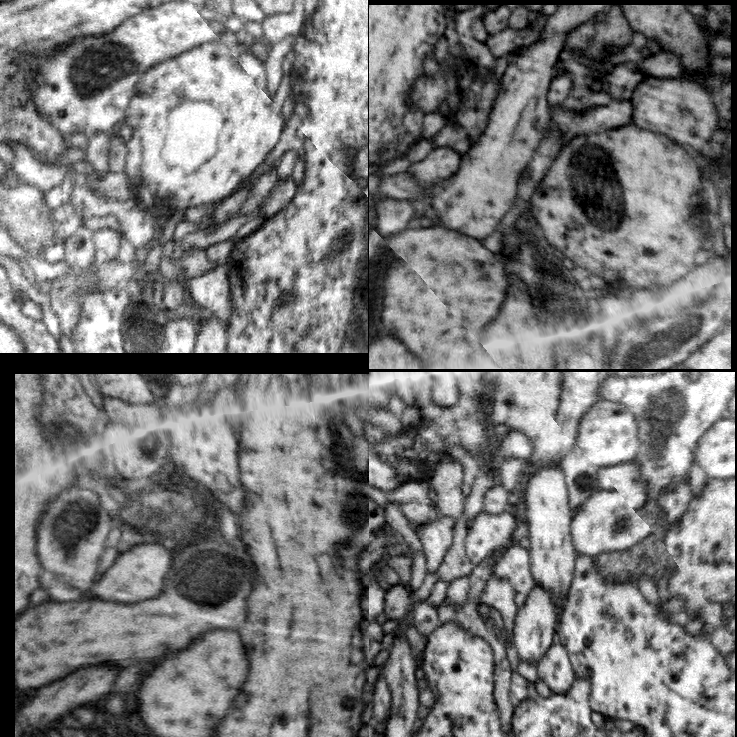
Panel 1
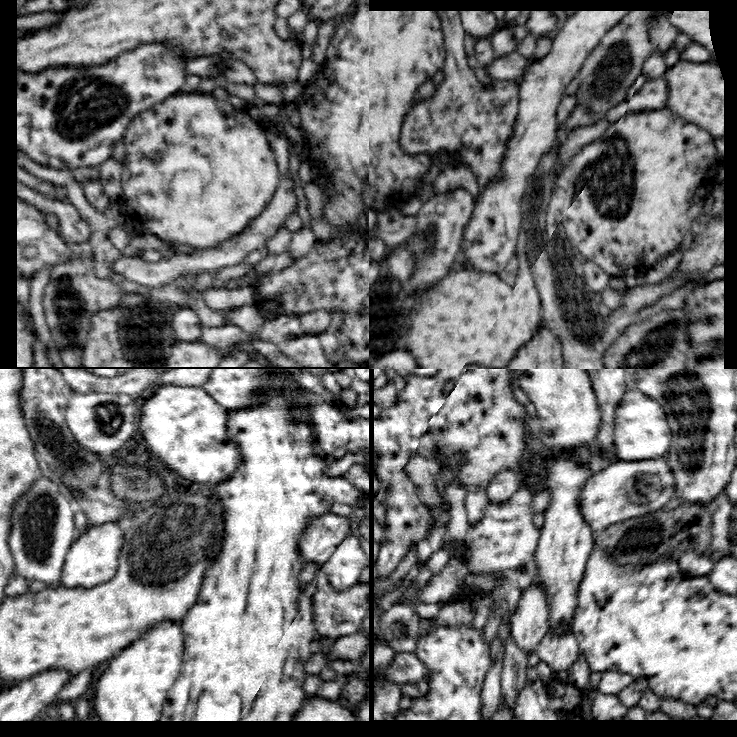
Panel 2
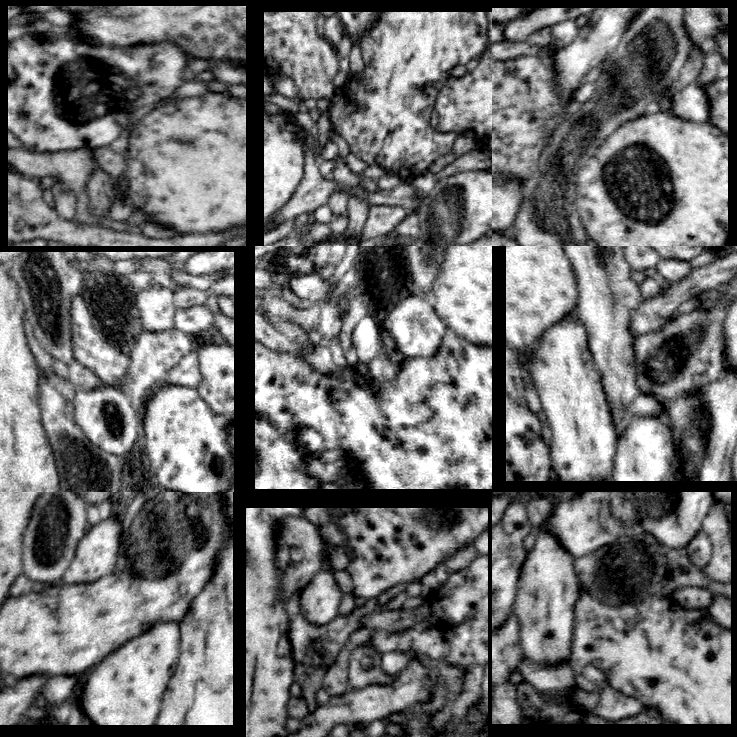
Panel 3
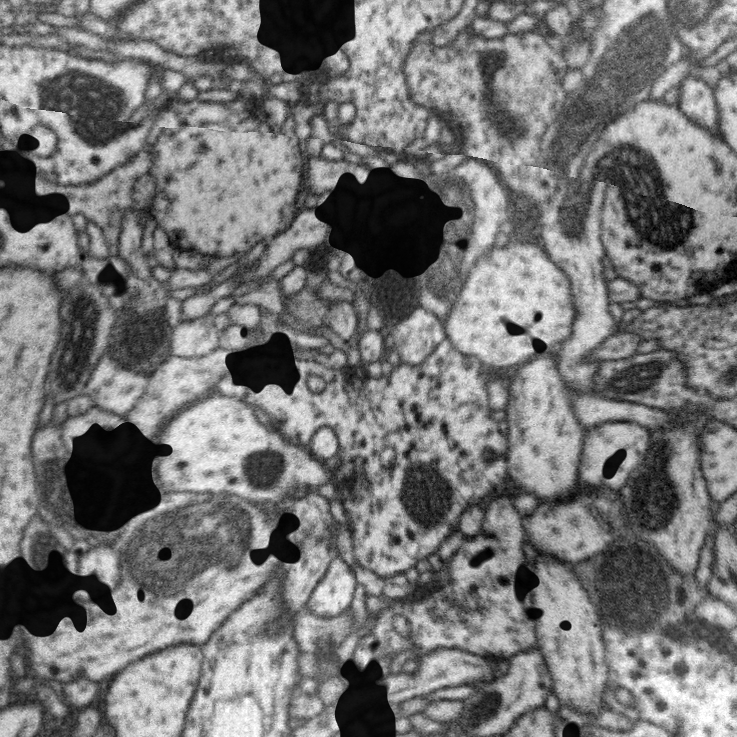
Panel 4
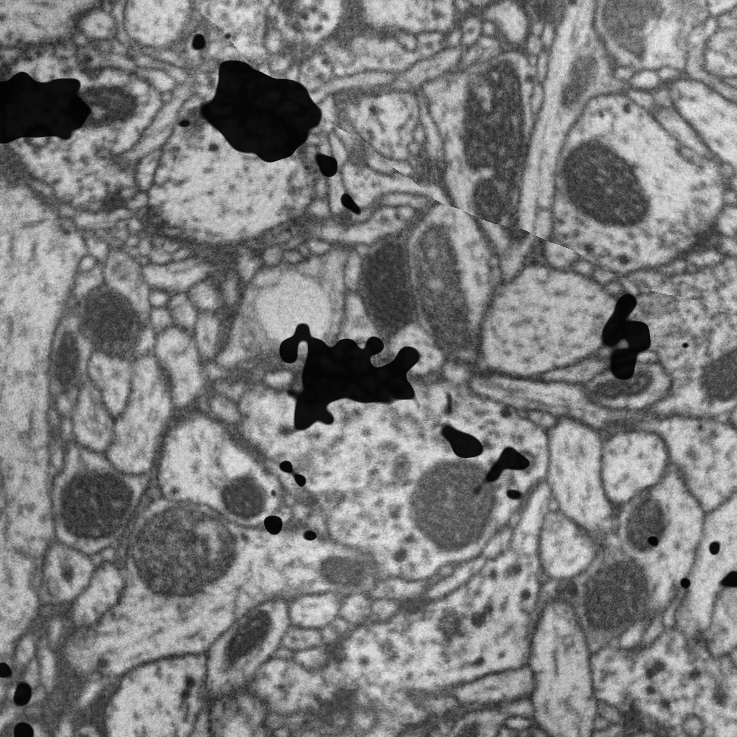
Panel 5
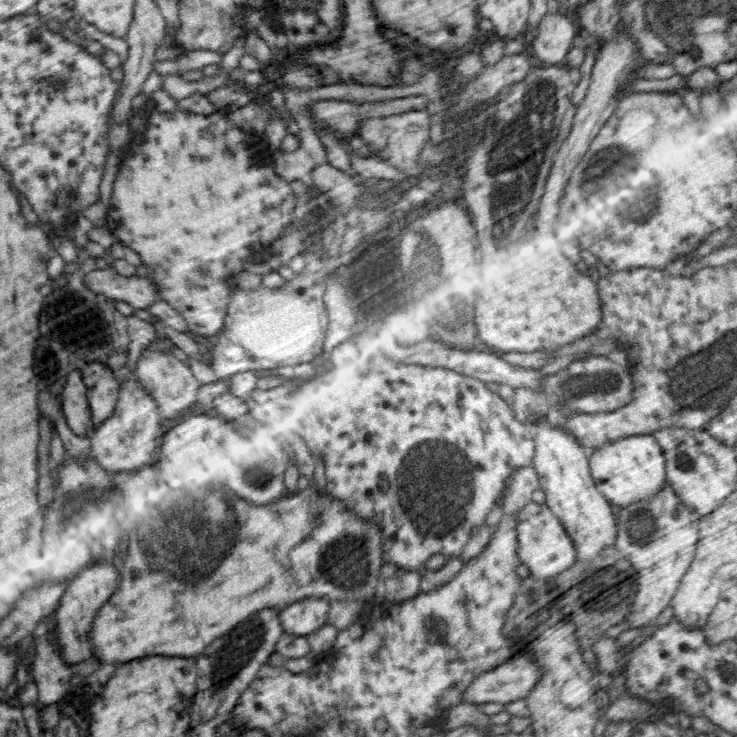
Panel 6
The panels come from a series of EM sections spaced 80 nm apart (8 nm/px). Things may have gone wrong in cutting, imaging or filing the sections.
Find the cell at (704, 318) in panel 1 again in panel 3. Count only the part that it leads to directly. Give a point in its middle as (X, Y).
(689, 351)

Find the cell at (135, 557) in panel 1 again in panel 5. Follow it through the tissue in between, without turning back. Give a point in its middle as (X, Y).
(109, 582)

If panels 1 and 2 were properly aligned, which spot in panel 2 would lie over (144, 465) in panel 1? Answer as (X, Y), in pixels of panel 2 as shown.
(104, 441)

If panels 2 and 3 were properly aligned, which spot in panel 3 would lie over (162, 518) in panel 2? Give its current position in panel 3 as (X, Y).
(159, 510)

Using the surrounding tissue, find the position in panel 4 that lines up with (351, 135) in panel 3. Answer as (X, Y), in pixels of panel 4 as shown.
(321, 114)

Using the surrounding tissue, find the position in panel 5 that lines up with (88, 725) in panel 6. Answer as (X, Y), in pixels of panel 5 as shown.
(104, 731)

